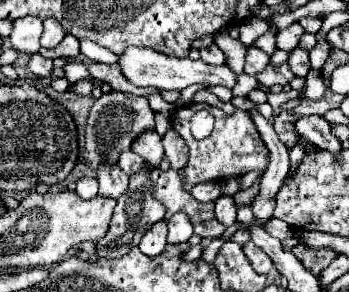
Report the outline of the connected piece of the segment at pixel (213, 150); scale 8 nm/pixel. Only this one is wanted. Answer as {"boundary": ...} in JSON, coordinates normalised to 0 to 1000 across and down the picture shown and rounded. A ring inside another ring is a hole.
{"boundary":[[[550,353],[544,366],[516,366],[499,394],[493,394],[493,442],[533,483],[533,497],[544,503],[544,545],[527,572],[527,599],[533,599],[533,634],[527,647],[544,654],[556,634],[567,627],[596,627],[596,620],[642,620],[659,606],[693,606],[711,586],[756,586],[768,551],[774,551],[774,517],[756,497],[756,483],[745,476],[734,428],[722,421],[716,394],[705,380],[676,380],[670,394],[648,394],[636,373],[596,360],[596,353]],[[590,373],[613,394],[619,428],[613,449],[590,469],[590,476],[556,476],[544,462],[544,401],[573,380]]]}

